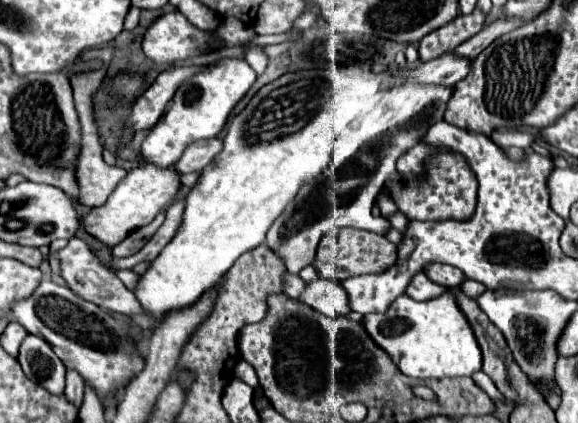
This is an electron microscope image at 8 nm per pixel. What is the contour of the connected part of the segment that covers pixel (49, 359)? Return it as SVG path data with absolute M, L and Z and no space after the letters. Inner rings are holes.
M26 336L22 342L18 362L32 382L40 384L52 394L62 394L66 388L66 366L52 352L50 344L38 336Z

